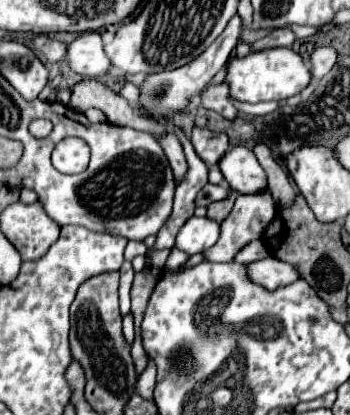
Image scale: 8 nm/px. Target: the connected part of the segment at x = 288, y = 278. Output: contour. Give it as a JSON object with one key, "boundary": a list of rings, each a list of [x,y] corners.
{"boundary":[[[267,257],[257,263],[251,263],[251,265],[247,265],[247,271],[255,283],[267,287],[269,291],[275,291],[279,287],[291,285],[297,279],[301,279],[301,273],[293,265],[283,263],[275,257]]]}

